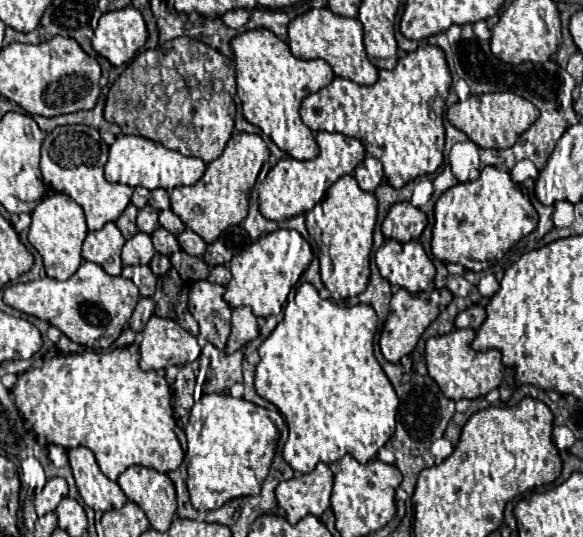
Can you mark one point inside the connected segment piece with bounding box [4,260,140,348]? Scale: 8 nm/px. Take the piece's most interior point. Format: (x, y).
(89, 305)

